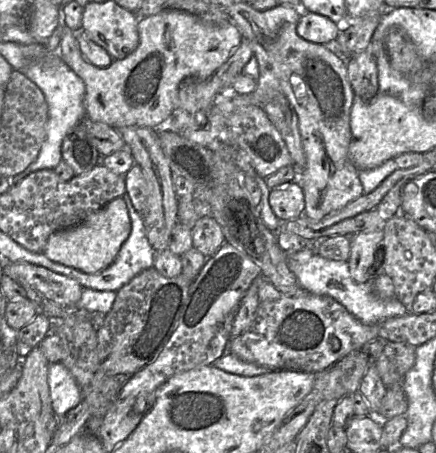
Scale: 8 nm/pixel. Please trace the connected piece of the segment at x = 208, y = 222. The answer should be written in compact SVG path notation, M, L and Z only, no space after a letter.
M211 215L197 220L192 228L193 248L206 258L214 255L225 242L221 226Z

